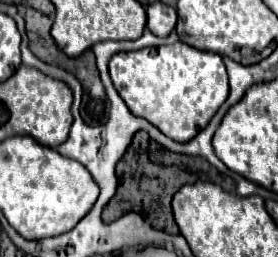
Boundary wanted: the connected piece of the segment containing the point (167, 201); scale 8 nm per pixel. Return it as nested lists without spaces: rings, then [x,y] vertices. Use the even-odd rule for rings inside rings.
[[[139,132],[133,138],[127,152],[123,154],[123,158],[119,160],[117,176],[119,176],[119,188],[117,188],[115,196],[109,200],[109,204],[103,210],[103,220],[105,222],[113,222],[119,216],[123,216],[125,212],[135,210],[139,214],[149,216],[149,222],[153,222],[153,226],[163,228],[163,230],[167,230],[171,234],[179,232],[179,228],[177,228],[177,224],[173,220],[173,212],[171,212],[171,198],[181,186],[185,186],[189,182],[195,182],[193,174],[189,174],[189,172],[185,172],[181,168],[153,164],[149,160],[149,154],[147,154],[147,136],[143,132]]]

